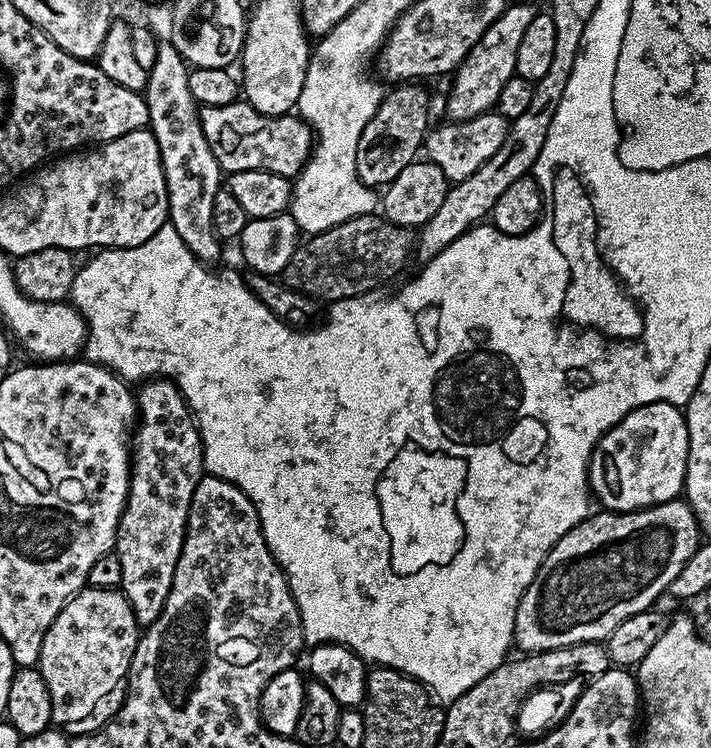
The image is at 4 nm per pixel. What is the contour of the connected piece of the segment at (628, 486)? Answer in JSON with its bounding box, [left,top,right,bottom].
[588,402,688,512]

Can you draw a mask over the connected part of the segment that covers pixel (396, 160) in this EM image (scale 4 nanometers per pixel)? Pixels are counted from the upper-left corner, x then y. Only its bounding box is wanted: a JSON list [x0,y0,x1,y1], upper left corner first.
[356,82,430,190]

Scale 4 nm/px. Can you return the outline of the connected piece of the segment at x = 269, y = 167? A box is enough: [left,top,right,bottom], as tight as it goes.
[200,98,314,178]

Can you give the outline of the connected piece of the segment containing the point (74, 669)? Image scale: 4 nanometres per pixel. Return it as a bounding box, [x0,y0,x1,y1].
[38,588,142,730]

